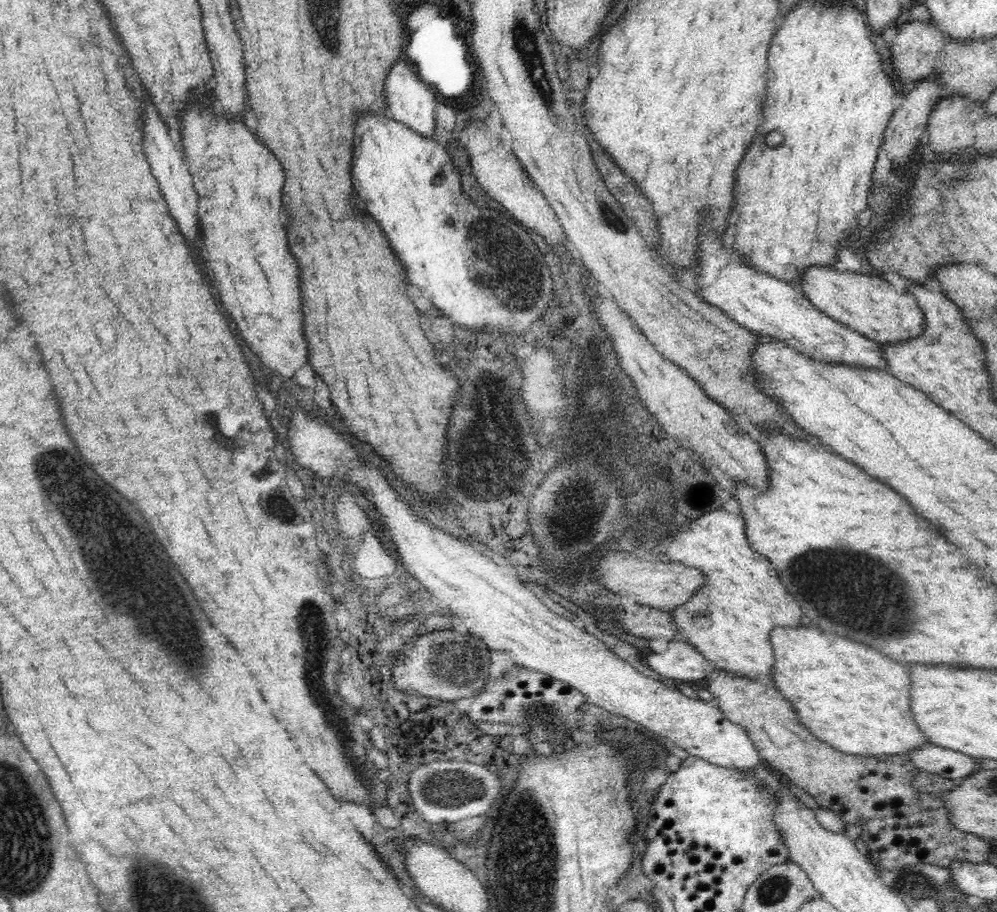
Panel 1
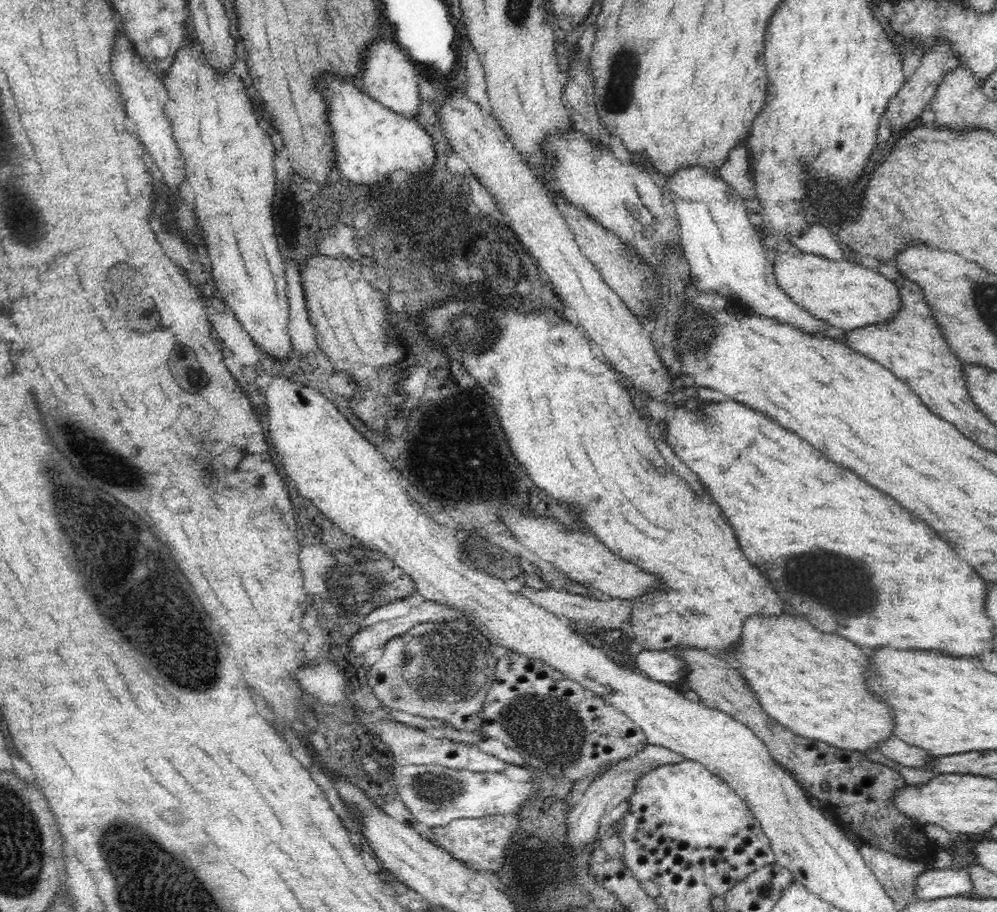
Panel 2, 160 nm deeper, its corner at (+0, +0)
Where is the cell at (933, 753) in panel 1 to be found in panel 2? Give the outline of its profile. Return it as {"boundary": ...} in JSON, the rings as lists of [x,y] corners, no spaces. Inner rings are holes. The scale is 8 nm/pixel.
{"boundary":[[[898,737],[888,738],[877,746],[878,752],[881,752],[887,758],[891,758],[894,762],[912,768],[927,767],[927,764],[936,759],[936,756],[929,754],[923,748],[910,746],[899,740]]]}

